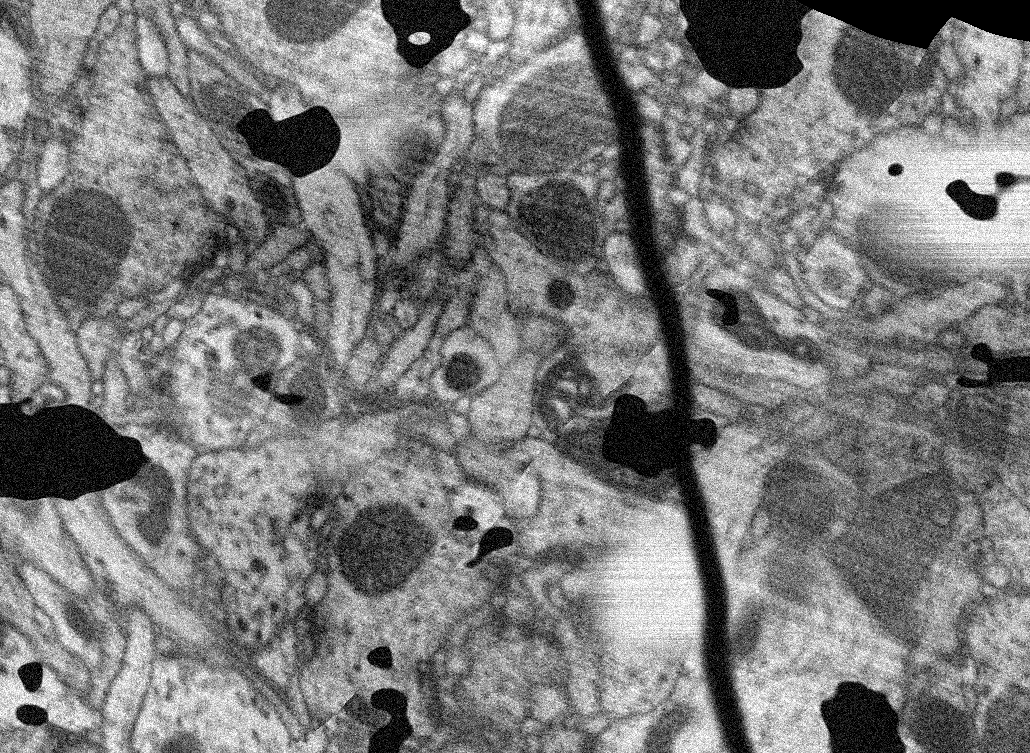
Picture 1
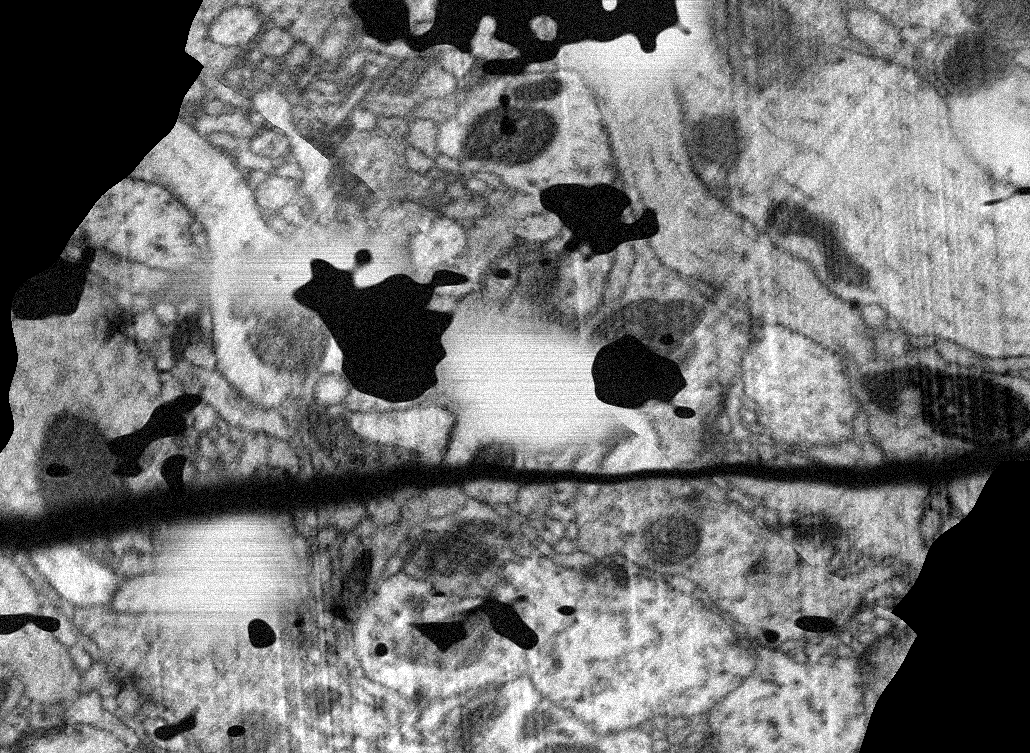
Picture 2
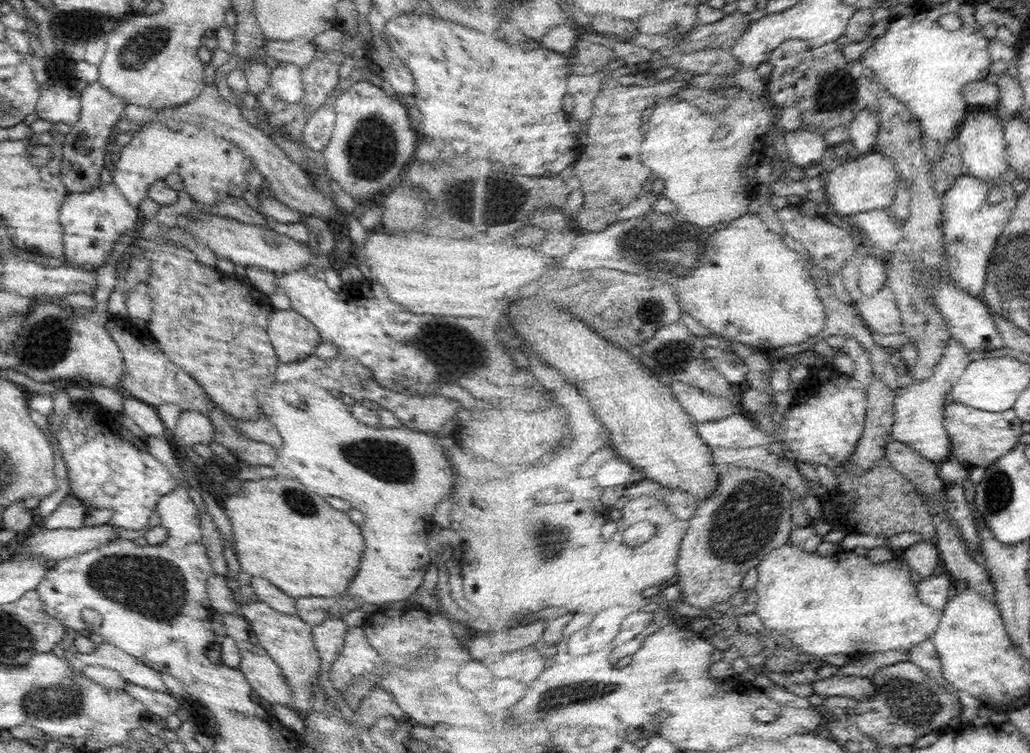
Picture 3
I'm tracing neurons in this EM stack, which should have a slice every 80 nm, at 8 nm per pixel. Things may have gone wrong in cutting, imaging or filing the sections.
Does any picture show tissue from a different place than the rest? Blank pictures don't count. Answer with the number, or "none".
3

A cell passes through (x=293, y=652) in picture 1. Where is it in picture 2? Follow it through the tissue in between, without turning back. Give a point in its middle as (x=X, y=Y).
(x=793, y=735)

